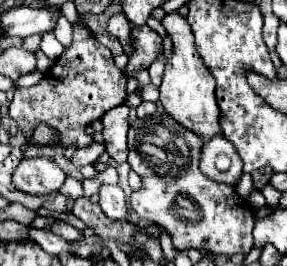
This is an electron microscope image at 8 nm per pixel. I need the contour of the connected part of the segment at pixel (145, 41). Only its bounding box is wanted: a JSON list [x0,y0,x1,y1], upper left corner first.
[125,27,163,75]

